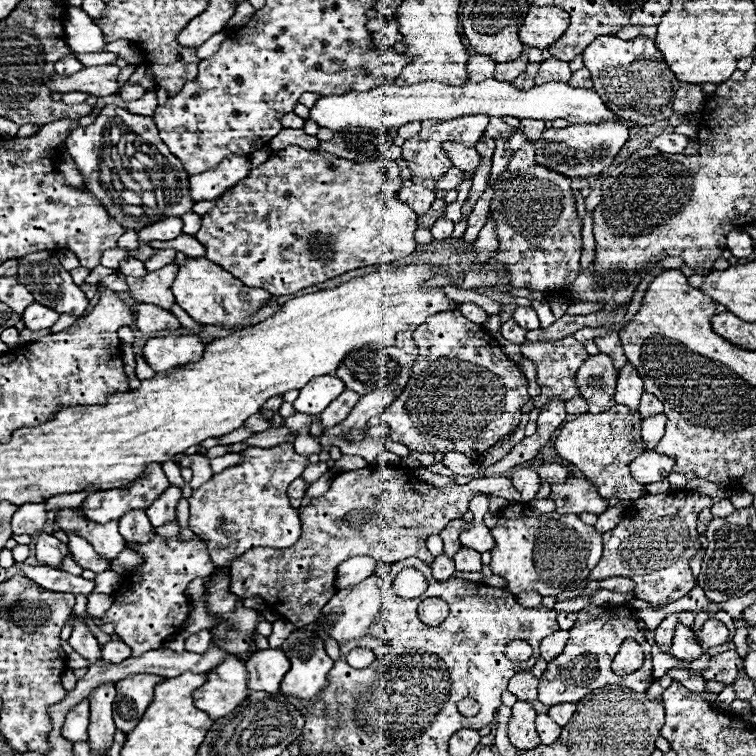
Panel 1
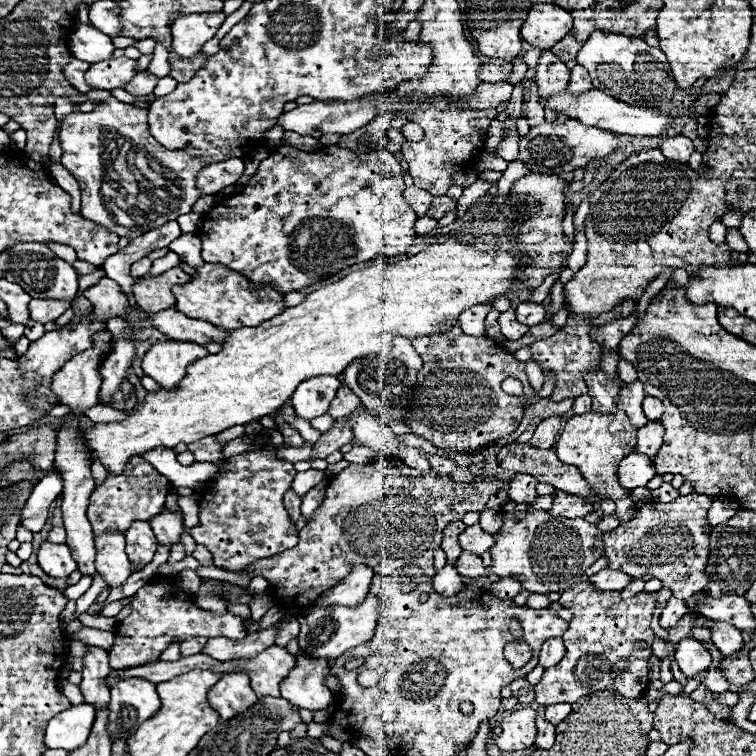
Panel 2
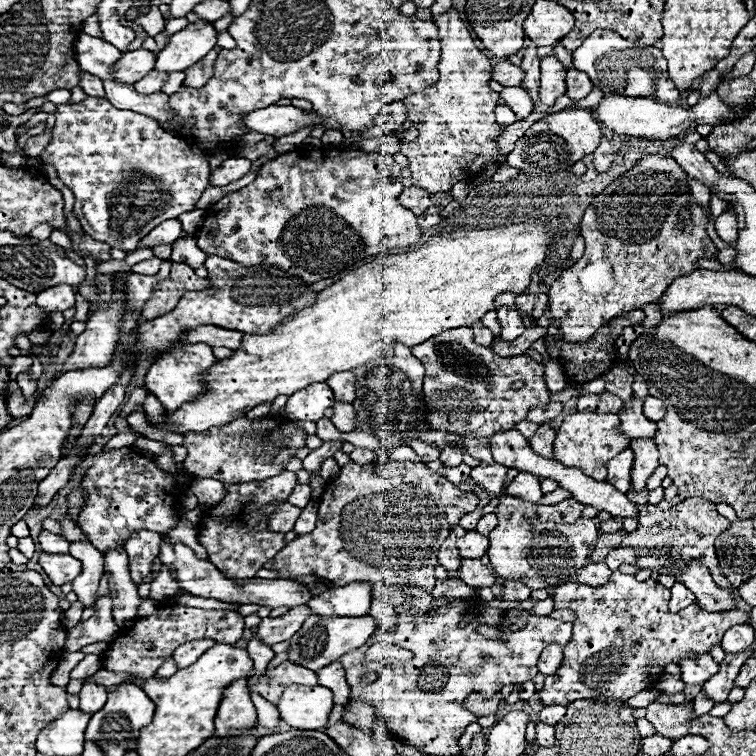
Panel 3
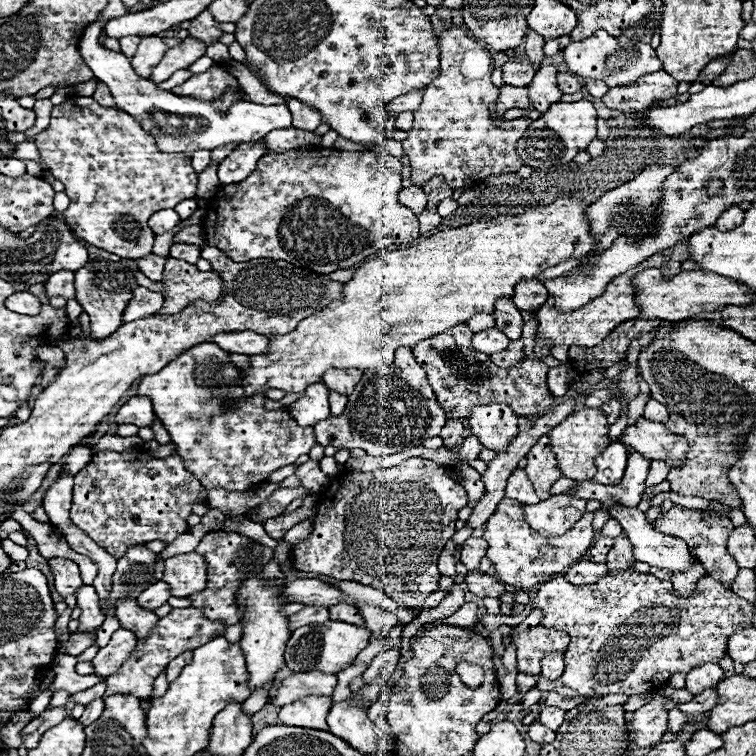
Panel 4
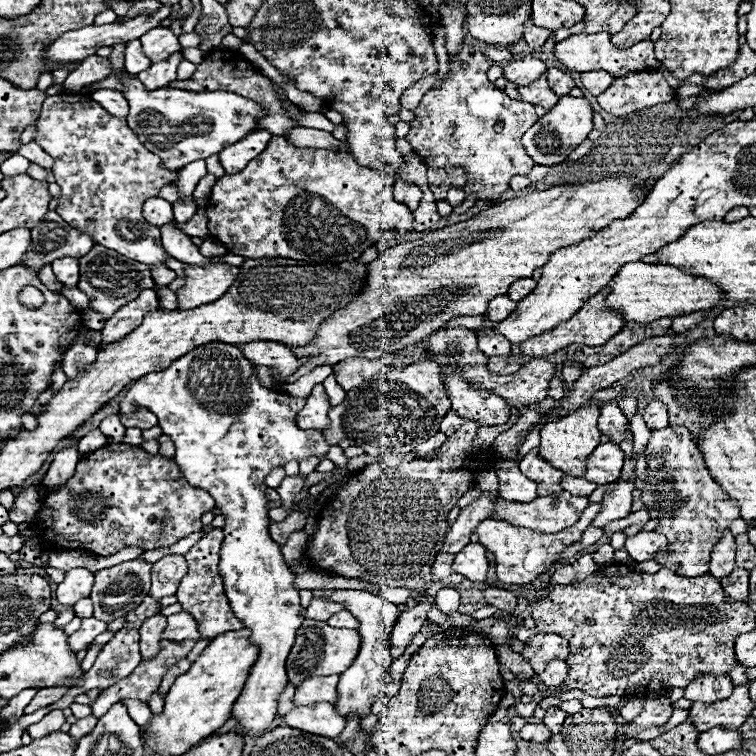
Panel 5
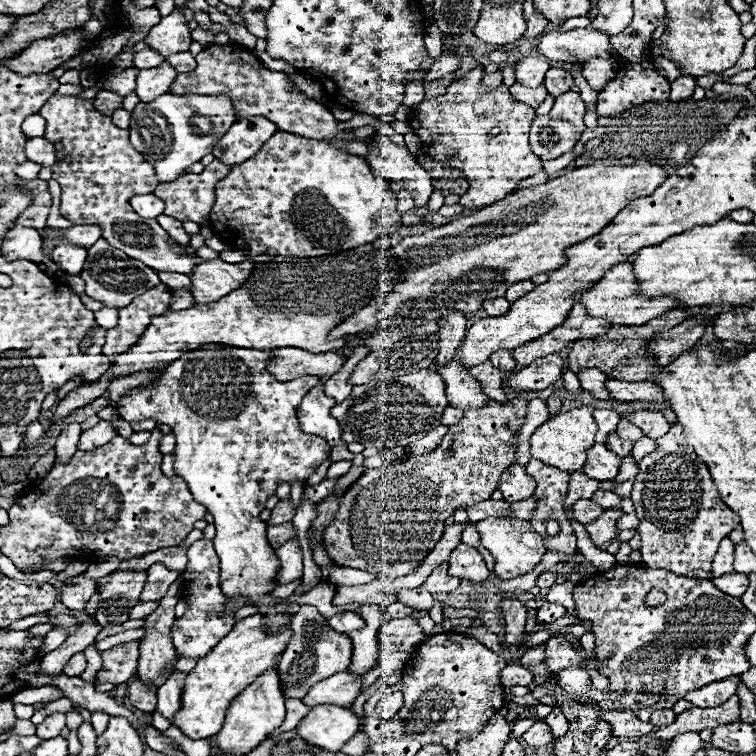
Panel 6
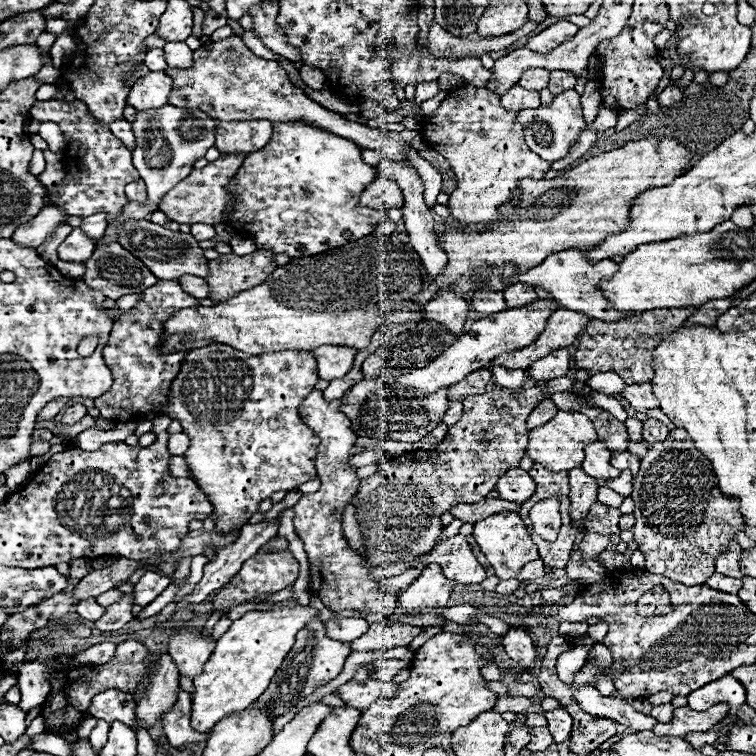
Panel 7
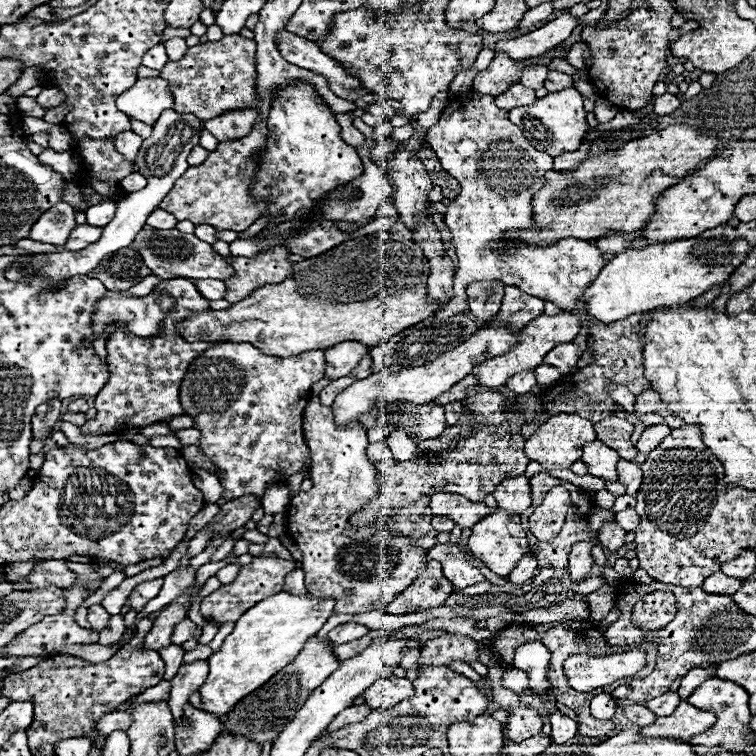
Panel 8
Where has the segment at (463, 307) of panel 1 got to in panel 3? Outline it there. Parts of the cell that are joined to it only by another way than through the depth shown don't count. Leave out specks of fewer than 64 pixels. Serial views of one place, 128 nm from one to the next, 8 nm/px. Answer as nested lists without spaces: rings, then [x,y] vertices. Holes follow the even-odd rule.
[[[476,322],[476,324],[472,326],[472,330],[474,330],[474,342],[476,342],[478,346],[492,346],[494,336],[492,336],[492,332],[490,332],[488,328],[484,328],[480,322]]]

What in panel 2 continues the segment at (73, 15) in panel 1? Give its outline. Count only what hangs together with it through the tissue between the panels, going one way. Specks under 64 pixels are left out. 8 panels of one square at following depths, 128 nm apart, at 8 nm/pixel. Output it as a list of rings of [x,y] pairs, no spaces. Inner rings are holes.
[[[78,22],[70,38],[70,50],[74,58],[84,60],[88,64],[96,64],[112,56],[114,44],[106,34],[100,34],[100,30],[96,30],[94,26]]]

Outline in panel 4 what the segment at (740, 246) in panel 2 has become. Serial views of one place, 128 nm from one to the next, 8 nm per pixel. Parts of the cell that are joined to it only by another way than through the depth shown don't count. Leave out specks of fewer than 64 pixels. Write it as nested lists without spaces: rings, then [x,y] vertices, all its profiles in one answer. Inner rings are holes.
[[[730,206],[728,210],[724,210],[720,214],[720,218],[716,220],[714,226],[718,230],[732,230],[732,228],[736,228],[742,222],[742,218],[744,218],[744,210],[740,210],[738,206]]]

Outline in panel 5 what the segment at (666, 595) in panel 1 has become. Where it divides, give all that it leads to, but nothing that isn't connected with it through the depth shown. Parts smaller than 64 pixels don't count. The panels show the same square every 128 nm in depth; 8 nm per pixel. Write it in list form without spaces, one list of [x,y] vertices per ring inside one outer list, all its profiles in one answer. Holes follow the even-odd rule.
[[[724,530],[720,542],[712,550],[710,558],[710,576],[726,578],[734,570],[734,536],[730,530]]]

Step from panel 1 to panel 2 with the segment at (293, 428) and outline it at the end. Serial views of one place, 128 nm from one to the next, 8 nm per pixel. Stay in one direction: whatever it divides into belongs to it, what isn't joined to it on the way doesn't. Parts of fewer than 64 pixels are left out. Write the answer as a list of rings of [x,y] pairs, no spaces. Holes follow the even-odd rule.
[[[327,413],[309,420],[311,426],[319,430],[321,433],[330,430],[334,421],[335,420]],[[268,448],[268,454],[264,450],[244,452],[236,454],[226,462],[226,468],[216,474],[214,480],[210,480],[202,492],[200,498],[200,522],[198,526],[190,528],[192,538],[196,544],[206,546],[212,552],[214,564],[224,570],[240,572],[246,570],[250,564],[270,558],[274,554],[280,554],[282,550],[294,548],[298,544],[298,532],[294,530],[294,524],[288,518],[288,512],[284,510],[282,498],[290,490],[290,484],[296,476],[296,470],[290,462],[280,460],[278,454],[274,454],[274,448]]]

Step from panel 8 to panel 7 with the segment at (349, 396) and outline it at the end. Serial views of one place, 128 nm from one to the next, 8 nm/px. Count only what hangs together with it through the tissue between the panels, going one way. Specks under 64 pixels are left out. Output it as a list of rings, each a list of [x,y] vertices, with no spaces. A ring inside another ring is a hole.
[[[538,300],[532,306],[510,308],[510,310],[504,310],[504,312],[486,316],[486,318],[480,318],[440,358],[432,360],[424,368],[412,370],[412,372],[402,374],[398,378],[386,376],[386,382],[388,384],[400,384],[400,386],[406,386],[406,388],[418,388],[424,394],[434,394],[440,388],[454,386],[456,382],[464,380],[468,374],[484,368],[496,356],[508,354],[508,352],[514,352],[514,350],[522,350],[524,346],[530,346],[536,340],[536,334],[540,334],[544,330],[544,322],[548,320],[548,314],[552,314],[552,310],[556,310],[556,308],[560,308],[560,306],[554,300],[550,300],[550,304],[544,302],[544,300]]]

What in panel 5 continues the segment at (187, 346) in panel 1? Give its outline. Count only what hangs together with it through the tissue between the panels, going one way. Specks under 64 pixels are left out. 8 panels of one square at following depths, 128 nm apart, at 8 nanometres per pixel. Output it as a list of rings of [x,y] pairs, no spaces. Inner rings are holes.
[[[210,342],[204,344],[188,354],[184,358],[178,358],[162,372],[150,372],[136,380],[132,388],[124,394],[120,400],[120,414],[132,414],[140,408],[152,410],[158,418],[158,426],[164,430],[166,436],[172,438],[176,446],[174,462],[178,464],[180,472],[188,480],[190,486],[206,490],[214,500],[216,508],[224,516],[224,542],[220,548],[220,564],[218,572],[224,578],[224,592],[230,600],[230,606],[248,628],[250,638],[260,646],[260,658],[252,666],[252,672],[248,676],[248,682],[240,694],[240,698],[232,706],[230,718],[234,718],[236,732],[240,736],[252,736],[258,738],[264,734],[272,720],[278,714],[278,698],[284,692],[284,686],[288,682],[286,678],[286,656],[294,642],[296,628],[304,622],[304,608],[300,606],[298,590],[292,586],[294,574],[288,570],[282,554],[280,544],[272,542],[268,534],[268,498],[266,498],[266,476],[274,468],[282,468],[290,460],[306,460],[310,456],[326,458],[330,444],[326,442],[322,432],[316,430],[300,430],[296,426],[296,412],[304,406],[304,398],[288,396],[276,390],[268,390],[260,384],[254,366],[250,360],[242,354],[238,346],[228,346],[222,342]]]

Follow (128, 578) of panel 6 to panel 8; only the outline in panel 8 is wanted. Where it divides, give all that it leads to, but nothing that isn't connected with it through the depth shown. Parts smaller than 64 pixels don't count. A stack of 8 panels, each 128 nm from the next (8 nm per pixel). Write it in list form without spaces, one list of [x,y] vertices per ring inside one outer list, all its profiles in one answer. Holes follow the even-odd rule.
[[[118,614],[118,616],[112,616],[110,622],[108,622],[108,626],[100,632],[98,644],[102,644],[102,646],[112,646],[112,644],[116,644],[116,642],[122,638],[124,632],[126,632],[124,618],[122,618],[120,614]]]

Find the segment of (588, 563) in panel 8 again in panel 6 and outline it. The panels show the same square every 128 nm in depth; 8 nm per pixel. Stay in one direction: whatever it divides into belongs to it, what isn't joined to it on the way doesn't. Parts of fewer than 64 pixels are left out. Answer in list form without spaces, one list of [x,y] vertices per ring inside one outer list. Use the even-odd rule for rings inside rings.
[[[612,508],[608,510],[608,514],[600,516],[598,522],[592,522],[586,526],[586,532],[590,534],[592,544],[600,546],[600,544],[608,544],[616,538],[616,520],[620,518],[622,510],[620,508]]]

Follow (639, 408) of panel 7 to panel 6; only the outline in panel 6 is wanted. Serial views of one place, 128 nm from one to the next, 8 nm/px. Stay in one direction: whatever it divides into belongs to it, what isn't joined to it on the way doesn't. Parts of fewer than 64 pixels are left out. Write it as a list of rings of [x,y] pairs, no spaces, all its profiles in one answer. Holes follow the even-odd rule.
[[[608,380],[606,390],[620,402],[648,402],[654,406],[664,406],[664,396],[654,382],[624,382]]]

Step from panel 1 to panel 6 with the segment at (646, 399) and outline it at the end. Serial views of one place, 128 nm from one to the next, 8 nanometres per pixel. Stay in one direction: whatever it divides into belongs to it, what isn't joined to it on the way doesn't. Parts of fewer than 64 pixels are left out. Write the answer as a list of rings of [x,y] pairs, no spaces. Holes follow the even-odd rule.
[[[640,410],[640,412],[630,412],[626,414],[626,420],[630,420],[632,424],[636,424],[644,436],[648,438],[662,438],[668,430],[670,430],[670,424],[664,420],[664,416],[656,410]]]

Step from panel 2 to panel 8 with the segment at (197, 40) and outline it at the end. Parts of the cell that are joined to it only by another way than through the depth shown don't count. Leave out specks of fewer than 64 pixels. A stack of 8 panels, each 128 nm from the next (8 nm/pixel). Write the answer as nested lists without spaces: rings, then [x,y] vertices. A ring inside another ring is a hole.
[[[138,78],[130,90],[116,98],[116,106],[130,118],[154,126],[160,114],[174,104],[162,78]]]

